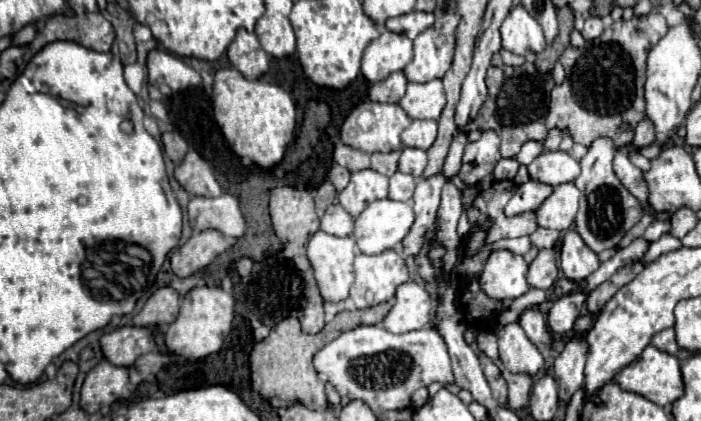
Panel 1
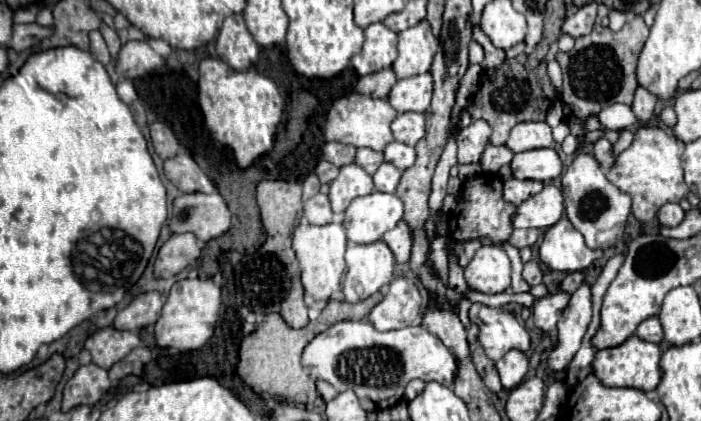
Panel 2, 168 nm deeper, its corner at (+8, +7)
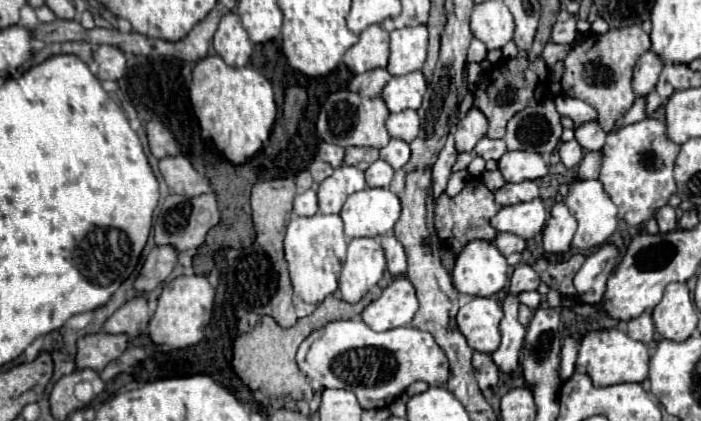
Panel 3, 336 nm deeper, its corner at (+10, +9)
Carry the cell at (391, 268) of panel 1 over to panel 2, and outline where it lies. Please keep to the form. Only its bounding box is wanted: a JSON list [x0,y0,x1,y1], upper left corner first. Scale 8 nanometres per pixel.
[344,241,394,303]

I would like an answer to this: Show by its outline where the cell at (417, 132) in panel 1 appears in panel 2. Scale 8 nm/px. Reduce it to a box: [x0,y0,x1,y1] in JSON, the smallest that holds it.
[392,111,424,145]

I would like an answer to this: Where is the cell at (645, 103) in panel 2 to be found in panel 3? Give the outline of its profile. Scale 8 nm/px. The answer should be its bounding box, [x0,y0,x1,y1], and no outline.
[632,51,664,95]

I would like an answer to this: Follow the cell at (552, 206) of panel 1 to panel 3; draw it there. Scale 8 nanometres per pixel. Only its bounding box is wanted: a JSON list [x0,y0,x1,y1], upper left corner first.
[490,199,546,239]

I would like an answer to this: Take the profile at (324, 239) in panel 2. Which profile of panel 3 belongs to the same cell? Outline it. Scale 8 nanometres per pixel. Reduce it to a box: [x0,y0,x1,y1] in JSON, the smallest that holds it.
[284,213,346,303]

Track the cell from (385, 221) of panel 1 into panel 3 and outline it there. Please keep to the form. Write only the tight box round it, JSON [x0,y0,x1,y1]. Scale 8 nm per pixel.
[340,187,400,239]

